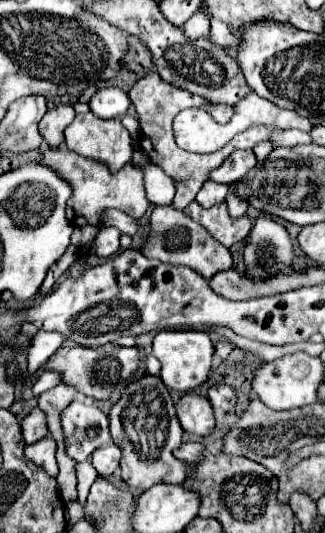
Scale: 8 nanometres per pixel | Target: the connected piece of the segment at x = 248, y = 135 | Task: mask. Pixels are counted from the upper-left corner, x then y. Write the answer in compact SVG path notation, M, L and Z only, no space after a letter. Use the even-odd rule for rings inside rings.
M148 72L142 80L138 80L134 84L134 88L130 90L128 96L130 96L130 100L132 100L132 104L134 104L136 112L138 112L138 122L142 126L142 140L140 140L142 150L148 154L152 164L160 166L176 182L176 196L172 200L172 208L176 208L176 210L184 210L196 198L196 194L208 180L208 174L214 168L218 168L234 150L238 150L238 148L248 148L250 150L250 148L254 148L254 144L258 144L262 140L268 140L270 134L276 130L272 126L252 126L246 132L242 132L242 136L234 136L234 140L230 144L226 144L224 148L220 148L220 150L216 150L212 154L192 154L192 152L186 152L186 150L178 148L176 142L174 142L174 132L172 132L174 116L184 108L202 108L216 122L224 121L224 119L228 119L229 111L233 111L232 106L208 103L206 100L202 100L200 96L194 96L194 94L182 90L182 88L176 88L176 86L164 82L158 76L158 72ZM222 111L228 111L228 113Z

